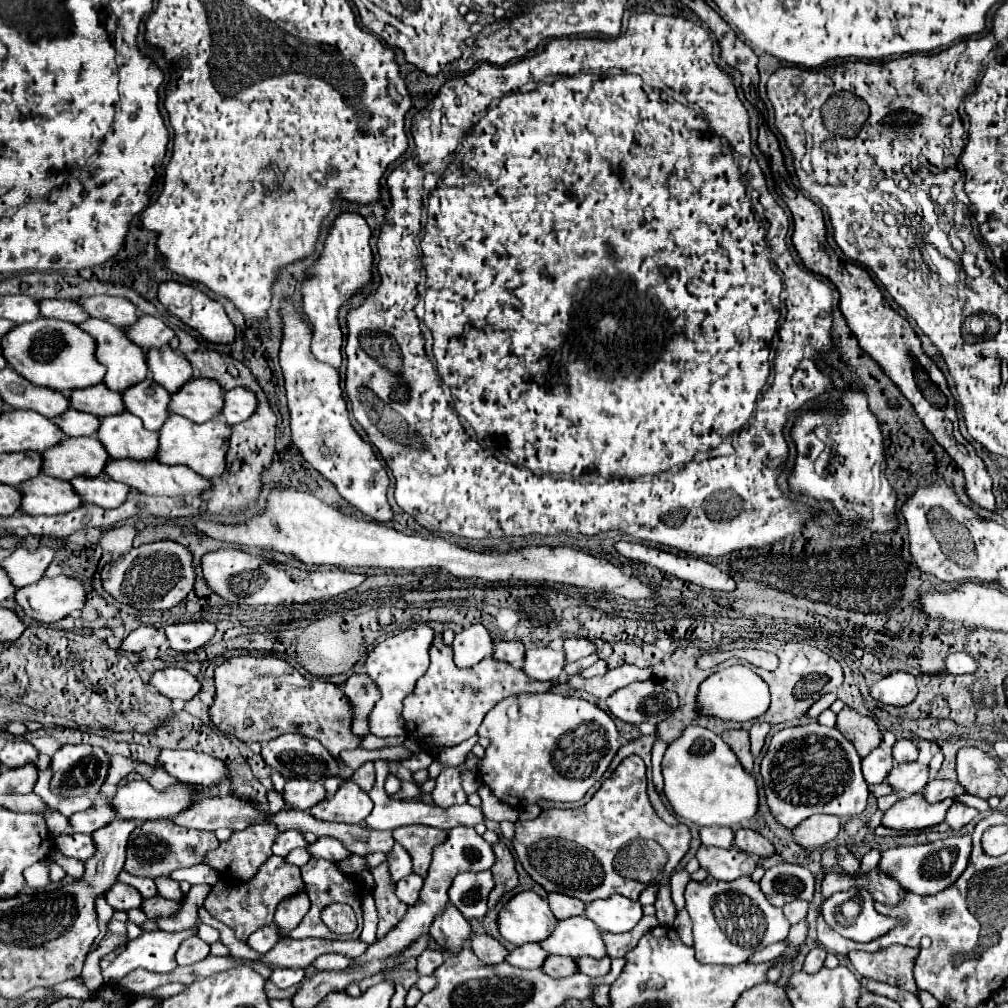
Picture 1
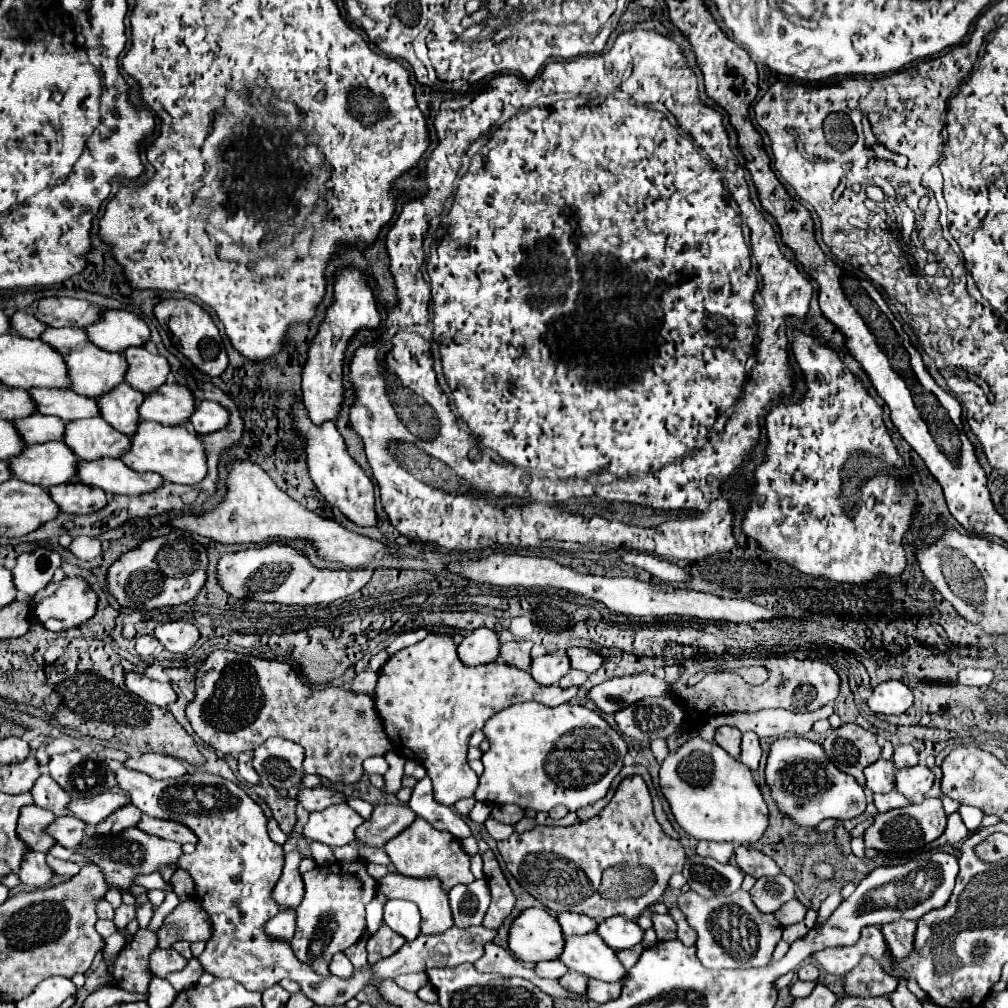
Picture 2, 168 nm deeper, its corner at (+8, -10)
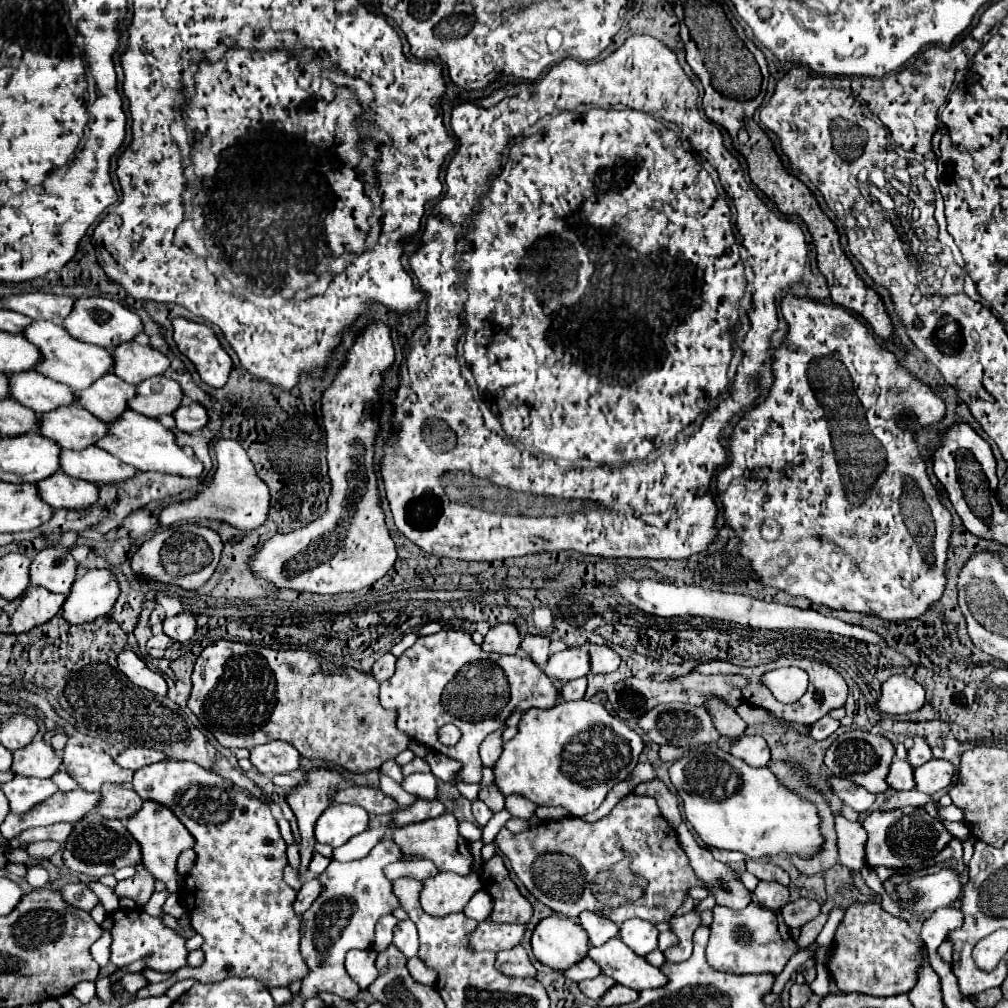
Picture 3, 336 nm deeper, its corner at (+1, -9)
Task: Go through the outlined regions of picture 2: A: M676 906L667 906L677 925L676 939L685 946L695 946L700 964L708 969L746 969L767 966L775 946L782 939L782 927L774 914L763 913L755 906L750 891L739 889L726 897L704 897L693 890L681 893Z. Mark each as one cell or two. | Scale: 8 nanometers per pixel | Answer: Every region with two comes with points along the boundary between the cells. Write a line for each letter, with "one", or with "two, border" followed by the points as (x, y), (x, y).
A: two, border (676, 906), (684, 916), (686, 923), (696, 934), (694, 944)

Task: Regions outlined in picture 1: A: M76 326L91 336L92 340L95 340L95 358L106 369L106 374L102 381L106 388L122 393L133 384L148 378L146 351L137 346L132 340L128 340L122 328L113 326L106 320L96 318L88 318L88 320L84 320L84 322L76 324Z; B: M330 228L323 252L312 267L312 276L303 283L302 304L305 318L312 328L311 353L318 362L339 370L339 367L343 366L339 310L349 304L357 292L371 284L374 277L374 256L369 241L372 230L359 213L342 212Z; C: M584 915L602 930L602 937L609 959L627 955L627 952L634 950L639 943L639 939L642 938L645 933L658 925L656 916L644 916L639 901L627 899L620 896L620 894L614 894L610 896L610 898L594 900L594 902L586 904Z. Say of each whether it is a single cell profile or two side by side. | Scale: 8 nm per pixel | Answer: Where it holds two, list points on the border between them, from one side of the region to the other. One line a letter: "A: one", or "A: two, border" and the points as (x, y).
A: one
B: one
C: two, border (643, 914), (629, 931), (622, 933), (607, 931), (602, 933)

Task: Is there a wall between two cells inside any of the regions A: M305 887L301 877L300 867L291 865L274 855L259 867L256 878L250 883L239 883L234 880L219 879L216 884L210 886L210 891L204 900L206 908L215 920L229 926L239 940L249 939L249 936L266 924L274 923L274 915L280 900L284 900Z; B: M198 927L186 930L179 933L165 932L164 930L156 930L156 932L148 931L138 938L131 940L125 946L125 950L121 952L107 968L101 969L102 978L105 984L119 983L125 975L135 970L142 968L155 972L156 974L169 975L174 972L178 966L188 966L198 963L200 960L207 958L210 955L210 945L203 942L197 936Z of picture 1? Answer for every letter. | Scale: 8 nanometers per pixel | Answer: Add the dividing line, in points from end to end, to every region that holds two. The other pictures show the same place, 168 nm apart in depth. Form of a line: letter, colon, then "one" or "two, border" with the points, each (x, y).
A: one
B: two, border (195, 935), (188, 936), (178, 946), (175, 952), (175, 960), (178, 965)

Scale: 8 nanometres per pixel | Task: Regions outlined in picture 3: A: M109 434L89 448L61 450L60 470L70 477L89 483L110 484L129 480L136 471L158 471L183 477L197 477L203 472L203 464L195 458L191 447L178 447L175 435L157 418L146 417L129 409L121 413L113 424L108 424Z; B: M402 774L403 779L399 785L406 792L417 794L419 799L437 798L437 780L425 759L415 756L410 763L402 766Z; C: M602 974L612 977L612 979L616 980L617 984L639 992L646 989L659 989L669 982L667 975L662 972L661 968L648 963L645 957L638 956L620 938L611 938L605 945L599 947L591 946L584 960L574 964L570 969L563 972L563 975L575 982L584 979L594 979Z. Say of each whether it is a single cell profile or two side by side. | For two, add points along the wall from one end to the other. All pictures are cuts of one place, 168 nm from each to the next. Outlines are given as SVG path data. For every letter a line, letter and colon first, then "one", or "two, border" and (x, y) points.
A: two, border (94, 446), (107, 450), (118, 459), (130, 464), (136, 470)
B: two, border (430, 772), (412, 772), (403, 777)
C: two, border (586, 956), (589, 956), (601, 968), (603, 973)

